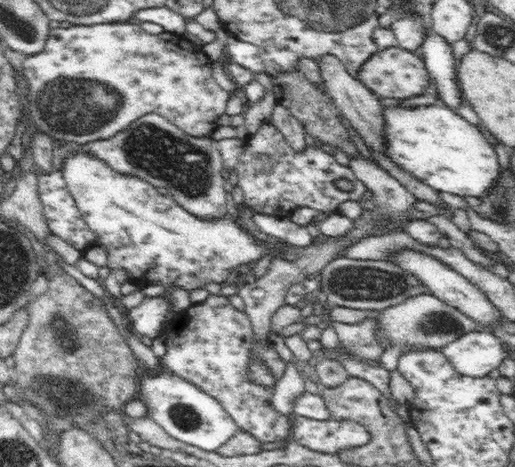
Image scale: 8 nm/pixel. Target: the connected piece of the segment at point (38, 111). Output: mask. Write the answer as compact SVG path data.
M132 20L117 24L72 25L72 27L66 27L66 29L64 27L56 27L49 32L44 49L35 56L24 56L22 61L24 77L29 84L30 90L31 104L28 105L28 108L31 109L32 123L53 139L62 139L62 141L71 141L77 144L96 141L96 139L108 139L108 137L116 135L118 131L126 129L127 126L140 116L149 113L161 115L192 137L209 137L214 129L216 129L216 126L218 126L218 117L224 115L226 101L228 101L230 95L212 77L211 60L206 56L206 50L203 47L190 42L190 40L174 32L162 32L158 35L150 35L144 32Z

